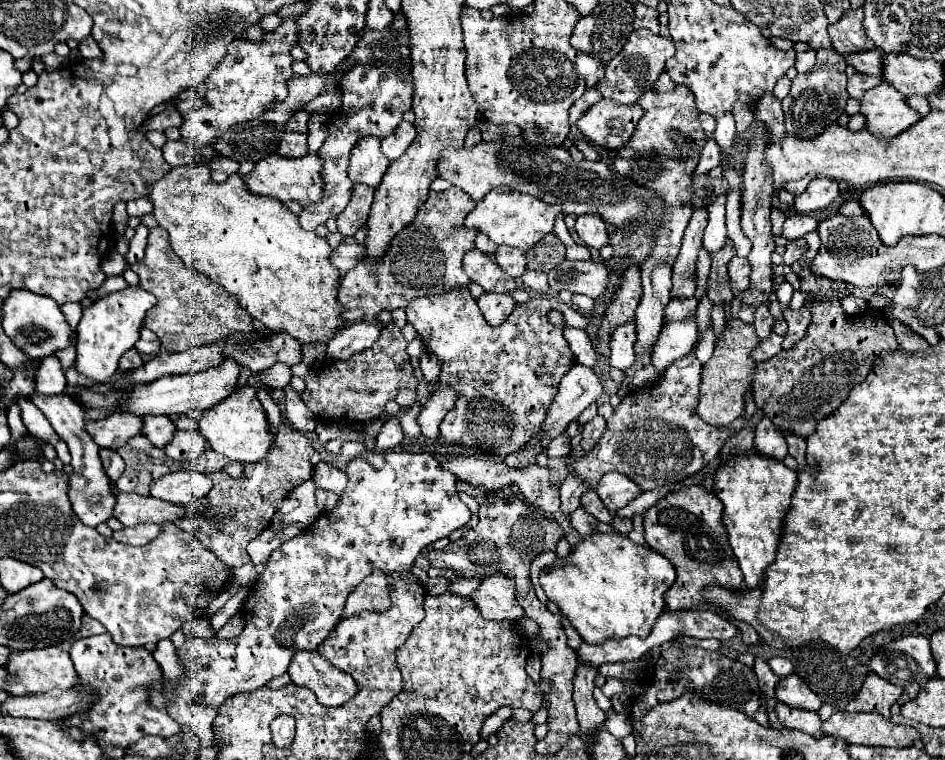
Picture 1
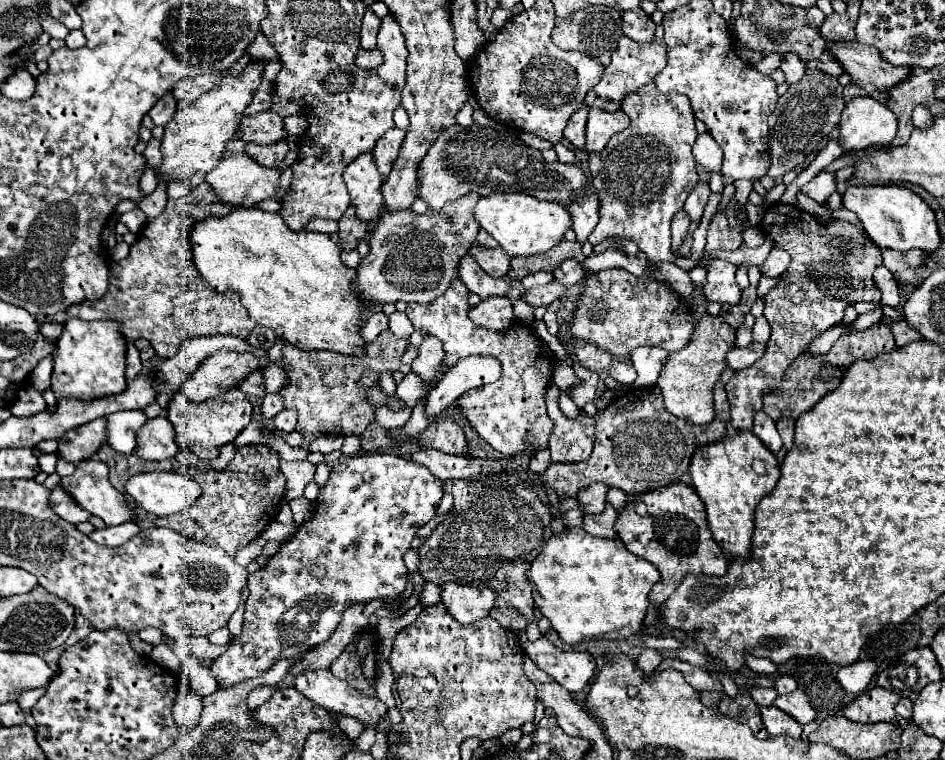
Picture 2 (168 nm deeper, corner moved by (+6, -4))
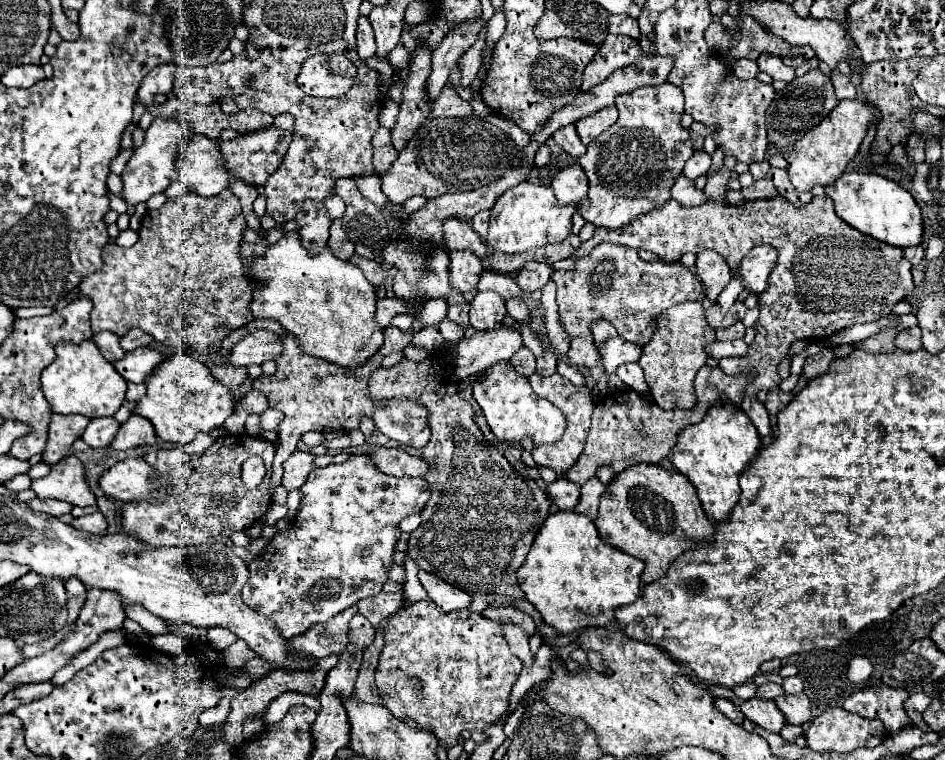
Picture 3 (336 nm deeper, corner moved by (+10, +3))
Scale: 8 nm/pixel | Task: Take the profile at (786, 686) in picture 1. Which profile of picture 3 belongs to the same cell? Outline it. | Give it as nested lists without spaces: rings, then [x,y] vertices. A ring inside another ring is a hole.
[[[803,692],[793,694],[793,696],[783,694],[783,696],[775,698],[775,704],[785,714],[789,724],[805,724],[811,718],[811,704]]]

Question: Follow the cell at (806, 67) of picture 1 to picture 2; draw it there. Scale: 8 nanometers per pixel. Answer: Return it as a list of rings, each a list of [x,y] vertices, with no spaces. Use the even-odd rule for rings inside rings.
[[[785,53],[779,69],[785,73],[785,83],[787,85],[797,83],[805,75],[805,63],[799,61],[799,57],[795,57],[795,53]]]

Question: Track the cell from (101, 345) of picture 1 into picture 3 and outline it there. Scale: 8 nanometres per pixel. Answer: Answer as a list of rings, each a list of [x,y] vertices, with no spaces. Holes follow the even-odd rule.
[[[93,340],[81,342],[79,346],[71,346],[71,342],[63,342],[63,346],[55,346],[55,362],[47,366],[41,374],[41,390],[51,404],[55,414],[83,414],[87,418],[113,416],[115,410],[125,400],[127,384],[119,376],[119,372],[99,354],[99,348]]]

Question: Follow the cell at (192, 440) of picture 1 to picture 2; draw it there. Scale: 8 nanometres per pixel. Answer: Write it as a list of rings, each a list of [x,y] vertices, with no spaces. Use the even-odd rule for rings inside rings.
[[[165,417],[149,419],[137,433],[135,455],[147,461],[161,461],[177,455],[181,449],[175,445],[175,431]]]

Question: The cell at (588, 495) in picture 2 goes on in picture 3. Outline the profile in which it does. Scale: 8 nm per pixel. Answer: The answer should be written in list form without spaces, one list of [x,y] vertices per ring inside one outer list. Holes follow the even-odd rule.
[[[559,478],[557,482],[547,486],[547,494],[559,506],[559,510],[573,510],[579,502],[581,490],[579,490],[577,484],[573,484],[565,478]]]

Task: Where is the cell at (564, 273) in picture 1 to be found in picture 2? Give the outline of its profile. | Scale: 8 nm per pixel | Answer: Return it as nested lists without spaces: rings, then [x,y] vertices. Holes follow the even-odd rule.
[[[551,281],[551,283],[547,283],[547,285],[543,285],[543,287],[531,287],[531,289],[527,289],[527,291],[521,295],[521,299],[523,299],[527,305],[531,305],[531,307],[545,307],[545,305],[557,301],[565,291],[567,291],[567,289],[565,289],[561,283]]]

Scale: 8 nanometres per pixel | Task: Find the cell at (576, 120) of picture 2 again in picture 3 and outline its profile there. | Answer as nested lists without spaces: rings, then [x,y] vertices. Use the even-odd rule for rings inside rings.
[[[575,124],[559,128],[559,130],[553,134],[553,140],[555,140],[567,154],[571,154],[573,158],[579,158],[579,156],[585,152],[585,144],[581,142],[581,138],[579,138],[579,134],[577,134]]]

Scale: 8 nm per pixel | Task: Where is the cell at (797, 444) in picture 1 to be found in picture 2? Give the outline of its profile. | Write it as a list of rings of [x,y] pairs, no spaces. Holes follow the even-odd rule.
[[[781,417],[777,421],[777,431],[779,431],[779,435],[783,439],[783,445],[787,449],[791,449],[791,445],[793,445],[793,423],[795,423],[793,417]]]

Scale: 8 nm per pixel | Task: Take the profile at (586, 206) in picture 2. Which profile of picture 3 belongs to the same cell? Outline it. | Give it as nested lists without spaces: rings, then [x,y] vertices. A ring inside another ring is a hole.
[[[579,164],[563,168],[551,182],[551,188],[563,206],[579,206],[581,200],[587,198],[589,182],[585,172],[579,168]]]

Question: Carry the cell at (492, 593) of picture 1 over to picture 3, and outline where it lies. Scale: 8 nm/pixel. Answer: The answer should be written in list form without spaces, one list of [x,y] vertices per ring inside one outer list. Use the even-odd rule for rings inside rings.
[[[419,570],[419,580],[421,580],[423,588],[427,590],[429,598],[439,606],[439,610],[455,612],[455,610],[469,608],[471,596],[467,592],[459,590],[457,586],[451,586],[447,582],[443,582],[441,578],[435,578],[435,574],[423,572],[423,570]]]

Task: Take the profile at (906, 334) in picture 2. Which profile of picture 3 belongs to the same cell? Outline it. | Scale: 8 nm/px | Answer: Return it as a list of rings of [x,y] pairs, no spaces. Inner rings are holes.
[[[909,328],[897,334],[895,346],[901,350],[919,350],[921,348],[921,330],[919,328]]]

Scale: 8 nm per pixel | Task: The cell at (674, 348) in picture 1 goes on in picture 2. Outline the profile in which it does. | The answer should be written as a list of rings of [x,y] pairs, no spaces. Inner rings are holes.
[[[639,347],[639,349],[633,349],[627,357],[629,357],[629,361],[633,363],[633,367],[637,371],[635,387],[643,389],[643,387],[653,387],[655,385],[659,373],[661,373],[663,361],[667,357],[667,351],[665,349]]]

